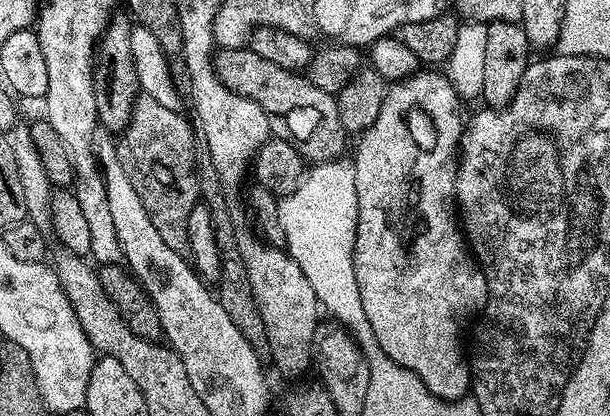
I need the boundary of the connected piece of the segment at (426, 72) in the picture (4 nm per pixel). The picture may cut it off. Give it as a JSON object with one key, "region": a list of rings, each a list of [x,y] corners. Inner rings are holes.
{"region":[[[422,68],[409,78],[399,78],[387,89],[384,104],[380,107],[380,116],[376,116],[376,124],[365,130],[357,139],[358,147],[352,154],[355,170],[356,196],[359,197],[358,227],[355,236],[355,274],[359,284],[361,303],[364,316],[368,316],[368,324],[380,344],[383,354],[386,354],[396,364],[408,368],[428,388],[428,392],[437,394],[447,400],[453,400],[467,393],[470,386],[470,371],[468,369],[467,351],[462,351],[462,325],[470,317],[477,315],[485,307],[490,289],[486,283],[486,274],[478,265],[473,253],[468,249],[464,231],[456,213],[456,195],[454,185],[458,179],[458,160],[460,143],[464,129],[464,118],[458,115],[460,97],[445,73],[437,74],[437,69]]]}

